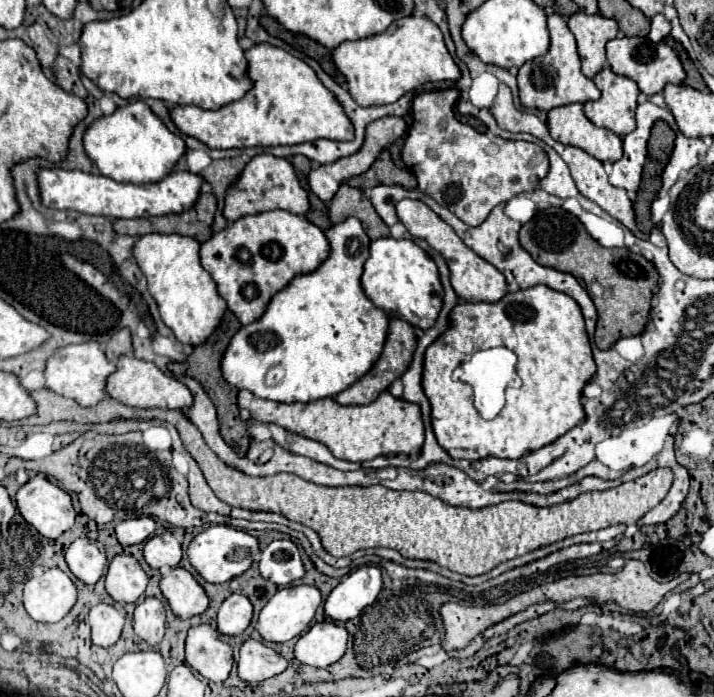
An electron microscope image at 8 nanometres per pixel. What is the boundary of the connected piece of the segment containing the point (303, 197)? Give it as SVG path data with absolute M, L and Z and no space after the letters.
M257 154L245 166L241 178L237 178L237 182L229 188L223 214L229 222L235 222L243 216L259 214L259 212L267 212L267 210L277 210L277 208L293 212L297 216L305 216L305 212L309 210L307 192L301 188L299 178L295 174L295 168L289 160L277 158L273 154Z

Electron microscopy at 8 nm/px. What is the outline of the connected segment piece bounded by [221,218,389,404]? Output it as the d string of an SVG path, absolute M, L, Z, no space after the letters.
M347 218L343 224L331 226L325 230L325 236L331 244L329 258L315 272L297 276L287 288L277 292L265 314L233 336L223 356L221 370L225 380L235 388L249 390L257 398L273 402L315 402L321 398L335 398L367 374L379 360L387 338L389 316L373 306L361 288L363 264L369 258L371 240L357 218Z

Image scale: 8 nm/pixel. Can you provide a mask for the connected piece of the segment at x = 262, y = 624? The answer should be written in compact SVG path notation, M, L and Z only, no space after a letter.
M301 584L277 590L259 612L257 630L267 642L287 642L309 628L319 604L321 592L315 586Z

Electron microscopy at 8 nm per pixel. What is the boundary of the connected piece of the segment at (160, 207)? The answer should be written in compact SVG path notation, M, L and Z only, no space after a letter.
M39 170L39 188L45 206L107 218L151 218L181 214L195 206L203 182L205 180L193 172L173 172L157 184L125 184L101 174L87 174L79 170Z

